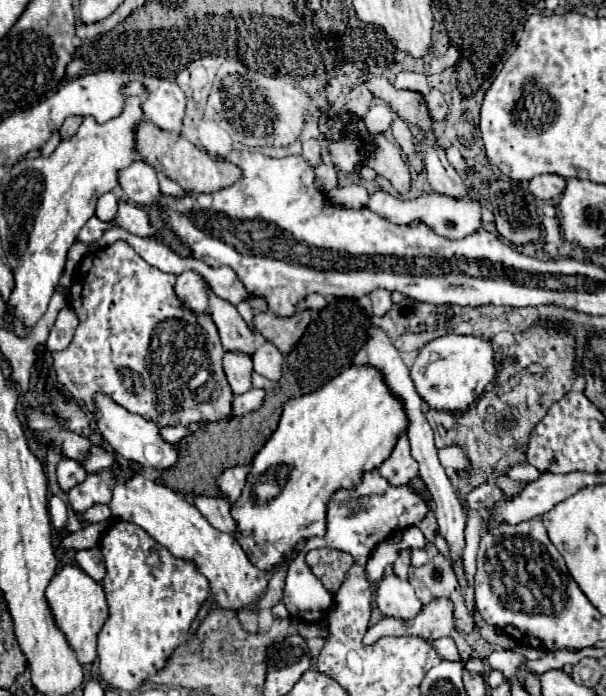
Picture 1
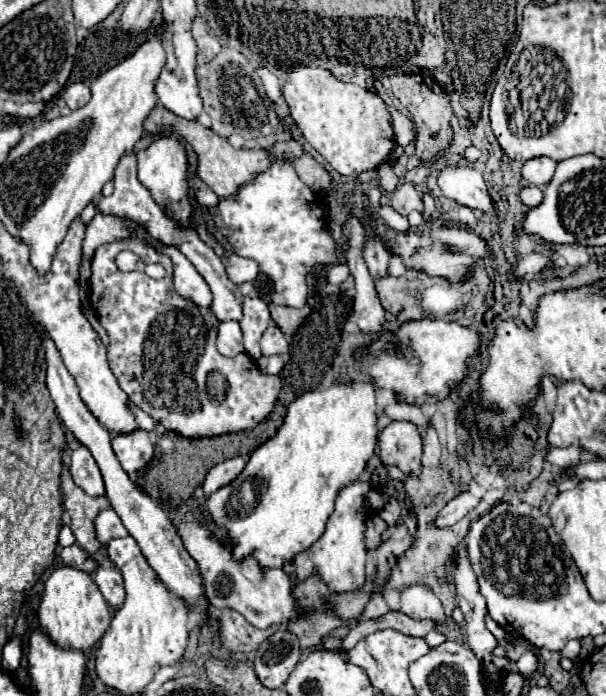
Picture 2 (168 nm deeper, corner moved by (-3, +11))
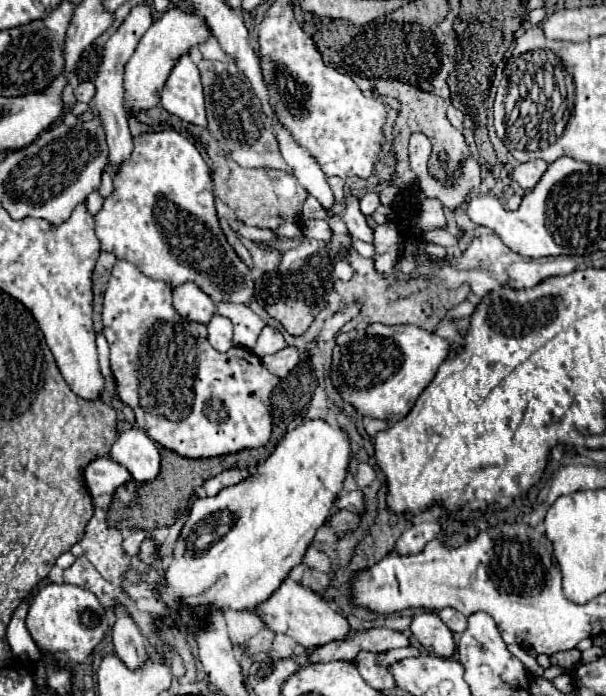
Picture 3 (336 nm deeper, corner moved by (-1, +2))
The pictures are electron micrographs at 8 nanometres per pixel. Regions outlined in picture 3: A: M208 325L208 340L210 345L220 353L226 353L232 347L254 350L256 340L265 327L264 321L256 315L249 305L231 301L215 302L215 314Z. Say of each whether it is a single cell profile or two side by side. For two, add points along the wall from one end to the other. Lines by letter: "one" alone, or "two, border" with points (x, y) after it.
A: two, border (215, 314), (224, 316), (230, 322), (232, 326), (232, 342), (235, 345)

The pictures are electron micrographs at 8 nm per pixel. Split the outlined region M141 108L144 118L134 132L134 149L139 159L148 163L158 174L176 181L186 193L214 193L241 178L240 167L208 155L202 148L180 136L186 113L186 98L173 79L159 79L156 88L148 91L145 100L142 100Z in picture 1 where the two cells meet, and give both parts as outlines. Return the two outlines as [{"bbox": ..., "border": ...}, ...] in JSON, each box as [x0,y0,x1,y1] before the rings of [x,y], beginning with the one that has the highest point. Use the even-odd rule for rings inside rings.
[{"bbox":[141,79,186,134],"border":[[[159,79],[156,88],[147,92],[141,108],[145,120],[168,133],[180,134],[186,113],[186,98],[174,80]]]},{"bbox":[134,118,241,193],"border":[[[142,118],[137,125],[134,139],[134,149],[139,159],[148,163],[158,174],[166,175],[176,181],[186,193],[214,193],[233,185],[241,178],[240,167],[208,155],[202,148],[183,139],[180,134],[163,131],[145,118]]]}]

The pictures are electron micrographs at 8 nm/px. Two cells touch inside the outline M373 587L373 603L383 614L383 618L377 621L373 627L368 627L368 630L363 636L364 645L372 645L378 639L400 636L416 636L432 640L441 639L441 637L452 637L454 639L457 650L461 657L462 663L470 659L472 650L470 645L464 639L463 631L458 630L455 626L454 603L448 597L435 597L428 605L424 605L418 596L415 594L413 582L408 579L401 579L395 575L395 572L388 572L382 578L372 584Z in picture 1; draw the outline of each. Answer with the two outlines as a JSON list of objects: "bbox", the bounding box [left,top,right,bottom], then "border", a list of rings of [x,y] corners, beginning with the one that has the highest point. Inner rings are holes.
[{"bbox":[372,572,423,619],"border":[[[395,572],[384,574],[372,587],[373,603],[384,617],[413,619],[423,608],[413,582],[397,577]]]},{"bbox":[363,597,472,663],"border":[[[435,597],[433,601],[428,605],[423,605],[419,614],[417,614],[413,619],[399,619],[399,618],[389,618],[384,617],[377,621],[373,627],[368,627],[368,630],[363,636],[364,645],[372,645],[378,639],[389,636],[389,637],[400,637],[400,636],[416,636],[423,639],[427,639],[430,642],[432,640],[441,639],[441,637],[452,637],[454,639],[457,650],[461,657],[462,663],[470,659],[472,655],[472,650],[470,645],[467,644],[466,639],[464,639],[463,631],[458,630],[455,626],[455,616],[454,616],[454,603],[451,598],[448,597]]]}]

